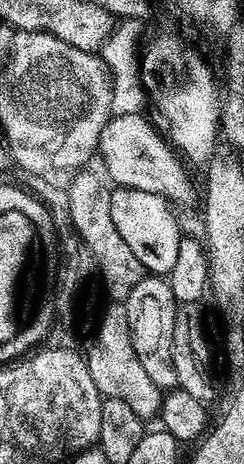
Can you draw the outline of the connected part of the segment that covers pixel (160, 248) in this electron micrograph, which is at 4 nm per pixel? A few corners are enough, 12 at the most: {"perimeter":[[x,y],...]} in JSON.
{"perimeter":[[115,187],[111,216],[144,272],[170,276],[181,232],[163,195]]}

